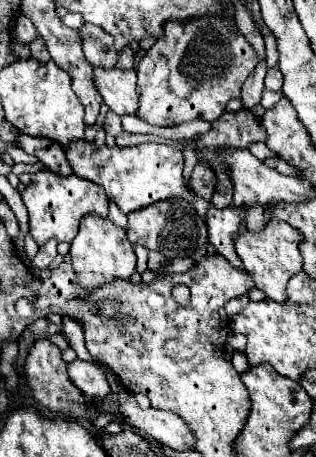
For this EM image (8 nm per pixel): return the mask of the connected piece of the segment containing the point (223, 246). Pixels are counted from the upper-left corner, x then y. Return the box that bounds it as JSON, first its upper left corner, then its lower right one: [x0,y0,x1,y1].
[205,206,243,270]

